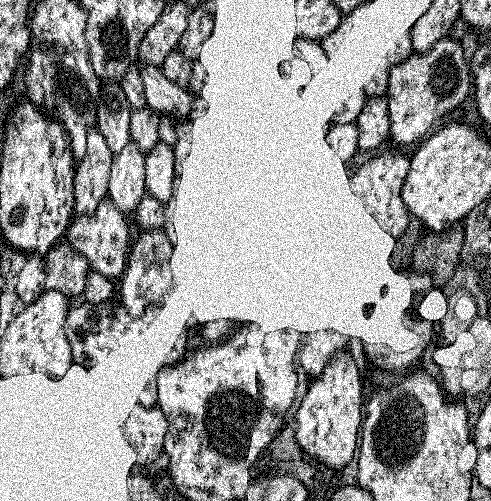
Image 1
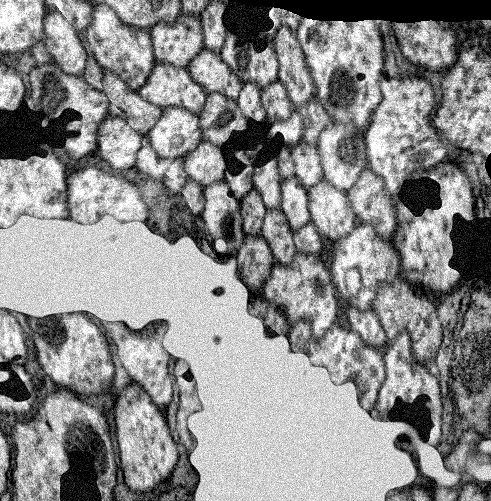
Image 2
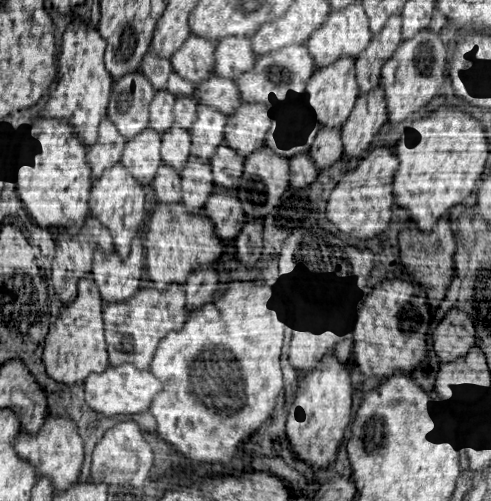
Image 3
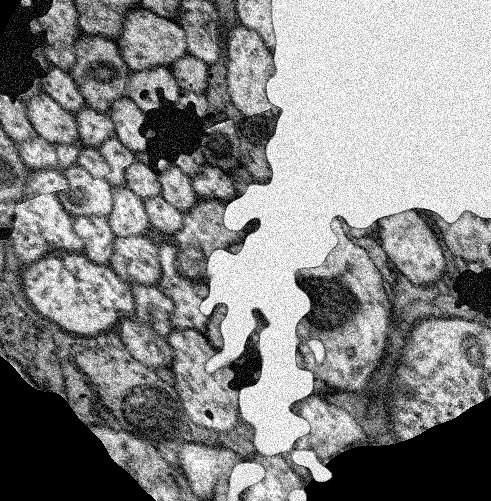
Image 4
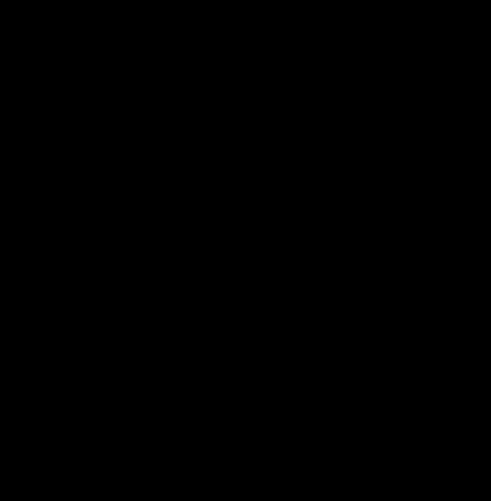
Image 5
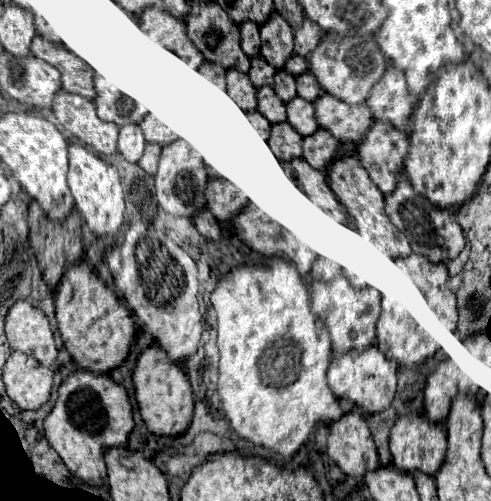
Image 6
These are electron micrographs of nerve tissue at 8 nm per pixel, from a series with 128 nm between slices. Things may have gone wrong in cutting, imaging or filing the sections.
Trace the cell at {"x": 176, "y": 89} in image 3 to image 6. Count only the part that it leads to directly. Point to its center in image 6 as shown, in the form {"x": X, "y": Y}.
{"x": 296, "y": 66}

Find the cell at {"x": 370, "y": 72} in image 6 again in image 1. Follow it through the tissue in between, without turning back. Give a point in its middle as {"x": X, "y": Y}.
{"x": 114, "y": 109}

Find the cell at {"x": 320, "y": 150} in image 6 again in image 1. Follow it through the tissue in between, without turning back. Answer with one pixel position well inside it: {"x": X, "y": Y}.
{"x": 151, "y": 214}

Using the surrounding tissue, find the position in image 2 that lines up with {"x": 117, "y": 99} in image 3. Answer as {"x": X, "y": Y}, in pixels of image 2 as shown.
{"x": 355, "y": 142}

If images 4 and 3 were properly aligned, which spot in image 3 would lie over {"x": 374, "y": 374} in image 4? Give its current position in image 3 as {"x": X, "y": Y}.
{"x": 186, "y": 452}

